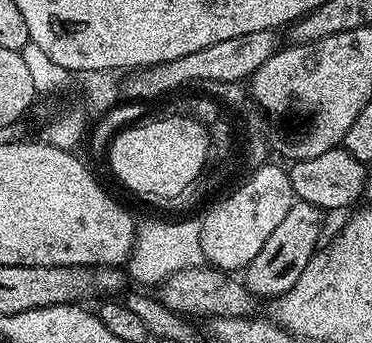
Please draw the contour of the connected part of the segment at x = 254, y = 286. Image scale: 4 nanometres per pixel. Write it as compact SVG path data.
M296 200L290 210L286 210L286 218L282 218L280 225L274 226L270 238L266 238L262 250L258 250L258 255L254 257L254 262L243 269L244 287L265 302L286 294L286 290L290 290L290 286L302 278L302 270L306 270L310 258L321 247L320 231L324 228L324 216L325 213L318 206Z

